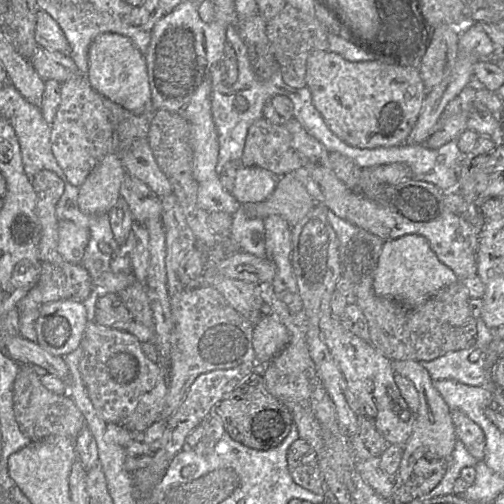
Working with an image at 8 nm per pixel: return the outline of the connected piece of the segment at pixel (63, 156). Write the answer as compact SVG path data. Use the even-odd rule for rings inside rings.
M85 76L61 83L61 99L51 124L51 150L69 183L81 187L92 169L107 154L114 152L114 129L110 107L115 105L99 95Z

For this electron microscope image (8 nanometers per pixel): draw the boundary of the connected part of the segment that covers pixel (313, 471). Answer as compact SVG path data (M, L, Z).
M302 438L295 440L287 451L288 471L299 486L323 495L325 482L313 448Z

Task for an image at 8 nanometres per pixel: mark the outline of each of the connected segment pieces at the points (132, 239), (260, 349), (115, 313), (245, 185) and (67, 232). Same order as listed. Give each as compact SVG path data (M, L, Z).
M134 223L117 256L129 256L137 282L146 284L149 266L149 234L144 225Z
M273 313L262 315L253 327L252 345L256 362L269 362L287 342L287 329Z
M105 293L96 302L96 323L113 329L128 331L133 318L116 293Z
M239 164L231 194L240 204L261 202L273 192L278 178L266 169Z
M71 220L58 221L57 251L65 261L80 264L89 239L88 229Z

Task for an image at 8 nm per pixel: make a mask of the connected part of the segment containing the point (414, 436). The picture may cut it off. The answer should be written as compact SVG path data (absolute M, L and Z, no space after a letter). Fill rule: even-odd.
M393 360L392 367L395 374L400 374L413 382L419 396L419 409L411 436L404 445L400 461L401 469L408 467L409 459L415 452L425 453L424 457L427 458L448 459L454 450L457 436L451 418L451 410L434 387L434 381L429 372L415 360Z

